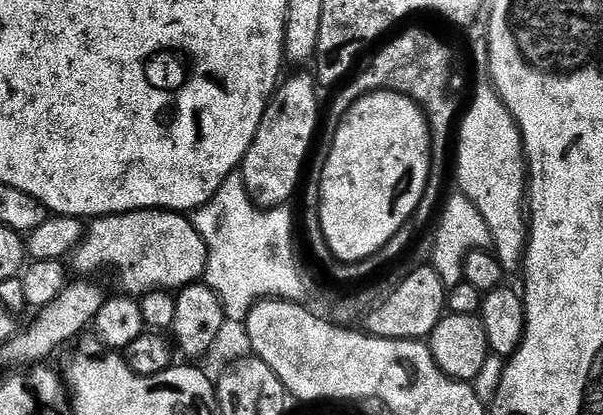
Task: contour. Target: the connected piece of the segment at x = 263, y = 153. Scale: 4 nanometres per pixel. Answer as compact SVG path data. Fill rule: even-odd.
M314 73L295 74L284 81L271 95L267 104L267 111L257 128L257 136L253 136L253 144L249 144L249 152L243 157L241 173L247 194L252 202L260 208L274 208L287 206L299 186L299 177L303 174L303 165L307 162L307 149L315 138L315 129L321 126L321 110L319 114L319 94L317 79Z

